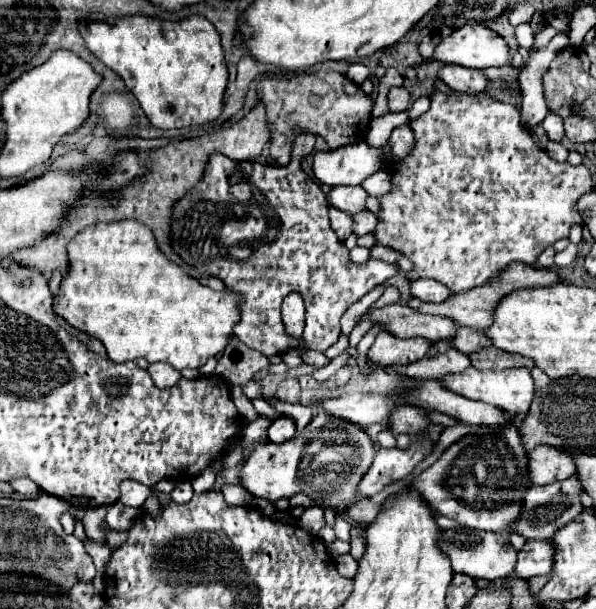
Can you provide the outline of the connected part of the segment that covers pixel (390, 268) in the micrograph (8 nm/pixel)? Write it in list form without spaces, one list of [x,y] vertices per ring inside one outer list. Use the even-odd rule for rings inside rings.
[[[212,154],[206,178],[190,194],[178,200],[172,220],[172,246],[178,256],[202,274],[218,276],[228,290],[240,294],[242,318],[234,328],[234,336],[248,348],[266,356],[284,354],[286,350],[318,350],[324,352],[340,336],[340,318],[344,310],[360,300],[374,286],[384,284],[398,274],[398,264],[370,258],[364,264],[350,260],[346,244],[330,228],[326,212],[326,194],[322,186],[310,178],[298,160],[288,166],[266,166],[258,162],[238,162],[222,154]],[[290,292],[300,292],[306,304],[306,326],[302,338],[286,332],[282,322],[282,300]]]

